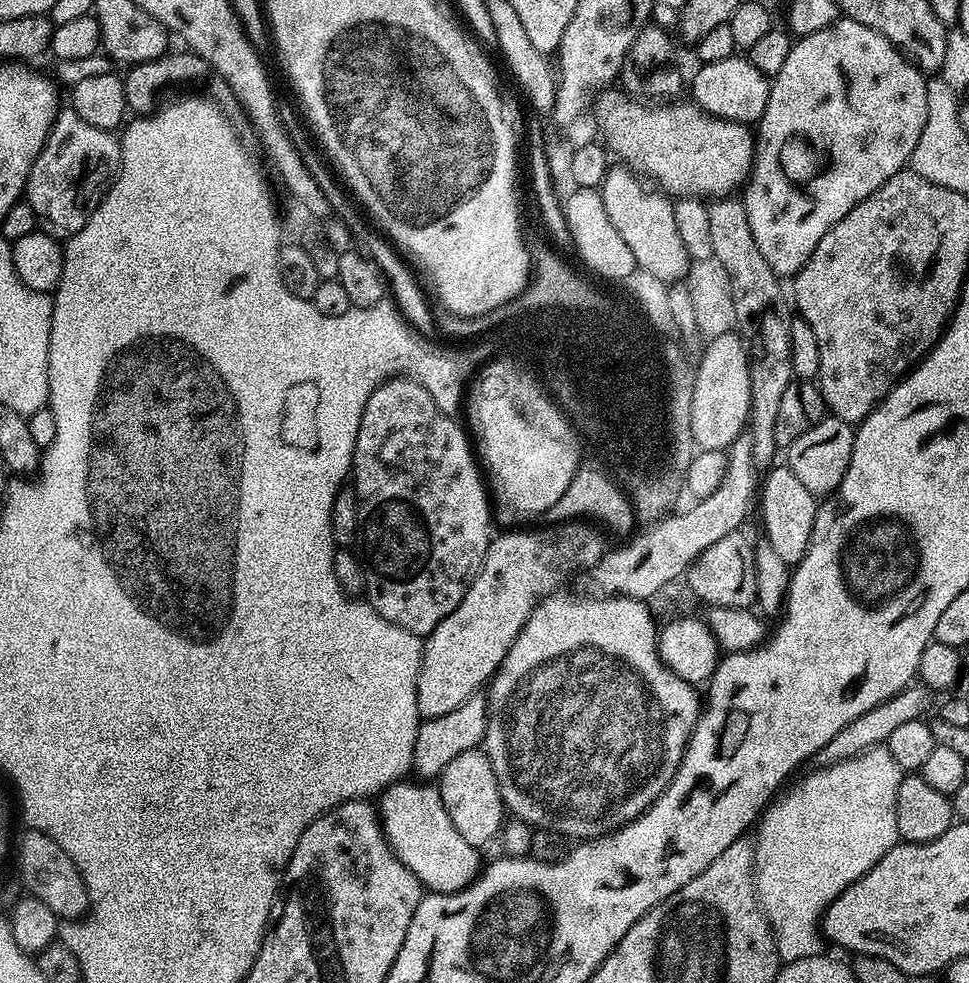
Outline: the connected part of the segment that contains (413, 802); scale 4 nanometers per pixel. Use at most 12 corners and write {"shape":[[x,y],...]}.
{"shape":[[432,782],[379,793],[396,857],[428,892],[480,874]]}

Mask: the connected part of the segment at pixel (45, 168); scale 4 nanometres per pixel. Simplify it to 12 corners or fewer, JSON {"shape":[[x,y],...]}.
{"shape":[[57,111],[23,199],[66,242],[119,172],[119,139]]}

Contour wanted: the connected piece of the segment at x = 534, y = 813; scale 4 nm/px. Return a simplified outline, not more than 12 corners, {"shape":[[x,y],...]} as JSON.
{"shape":[[557,590],[487,685],[505,809],[637,820],[702,696],[645,601]]}

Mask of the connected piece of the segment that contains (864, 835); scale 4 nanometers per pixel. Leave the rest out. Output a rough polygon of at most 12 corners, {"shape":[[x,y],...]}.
{"shape":[[887,747],[802,777],[754,832],[784,964],[900,840]]}

